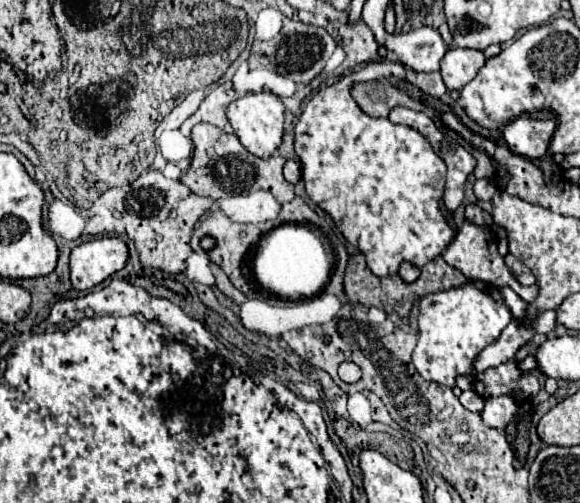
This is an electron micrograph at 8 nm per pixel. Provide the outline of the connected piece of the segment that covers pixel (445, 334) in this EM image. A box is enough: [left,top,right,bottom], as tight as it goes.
[412,281,512,387]

